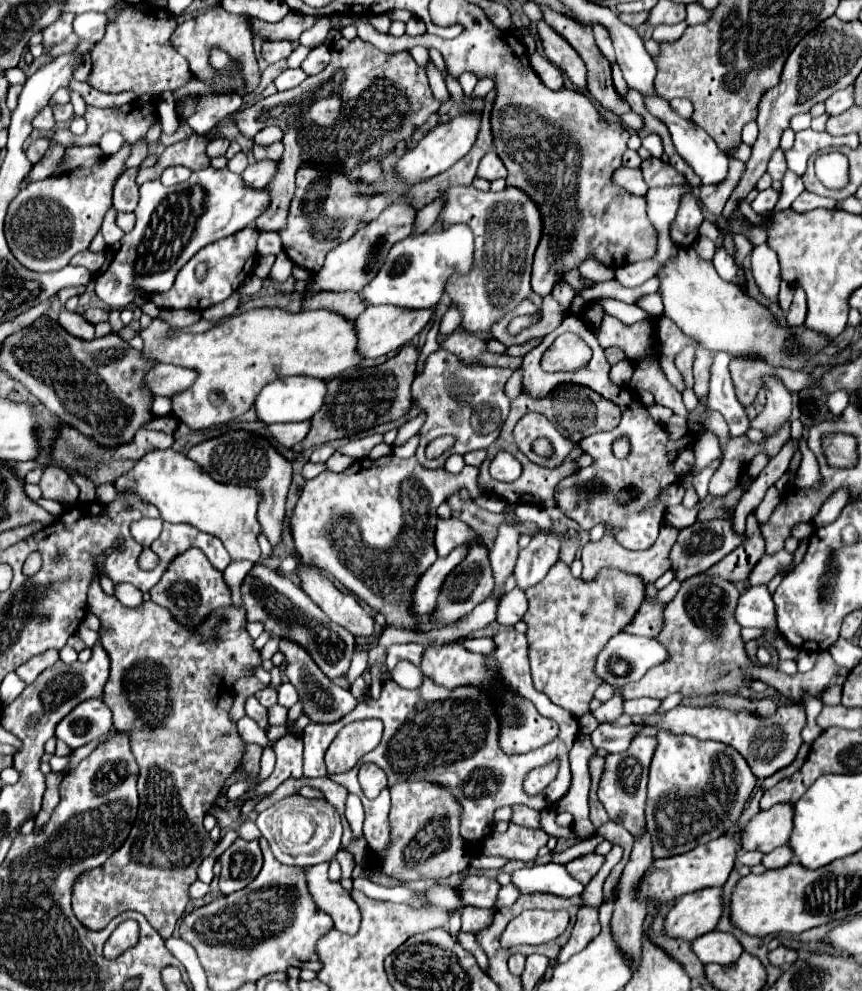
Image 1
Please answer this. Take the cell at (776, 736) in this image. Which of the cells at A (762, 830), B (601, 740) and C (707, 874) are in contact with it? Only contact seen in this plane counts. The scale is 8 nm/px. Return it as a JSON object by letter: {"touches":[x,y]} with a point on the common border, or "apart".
{"A":"apart","B":{"touches":[640,723]},"C":"apart"}

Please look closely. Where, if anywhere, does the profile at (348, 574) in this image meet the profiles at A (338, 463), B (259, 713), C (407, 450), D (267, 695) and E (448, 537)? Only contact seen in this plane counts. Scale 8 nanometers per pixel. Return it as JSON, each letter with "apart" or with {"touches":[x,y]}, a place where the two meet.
{"A":{"touches":[341,471]},"B":"apart","C":{"touches":[402,457]},"D":"apart","E":{"touches":[434,538]}}

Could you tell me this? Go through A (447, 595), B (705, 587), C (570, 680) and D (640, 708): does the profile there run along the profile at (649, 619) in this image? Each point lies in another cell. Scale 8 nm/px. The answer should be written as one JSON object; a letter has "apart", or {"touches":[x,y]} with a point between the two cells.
{"A":"apart","B":{"touches":[663,622]},"C":{"touches":[635,615]},"D":"apart"}

